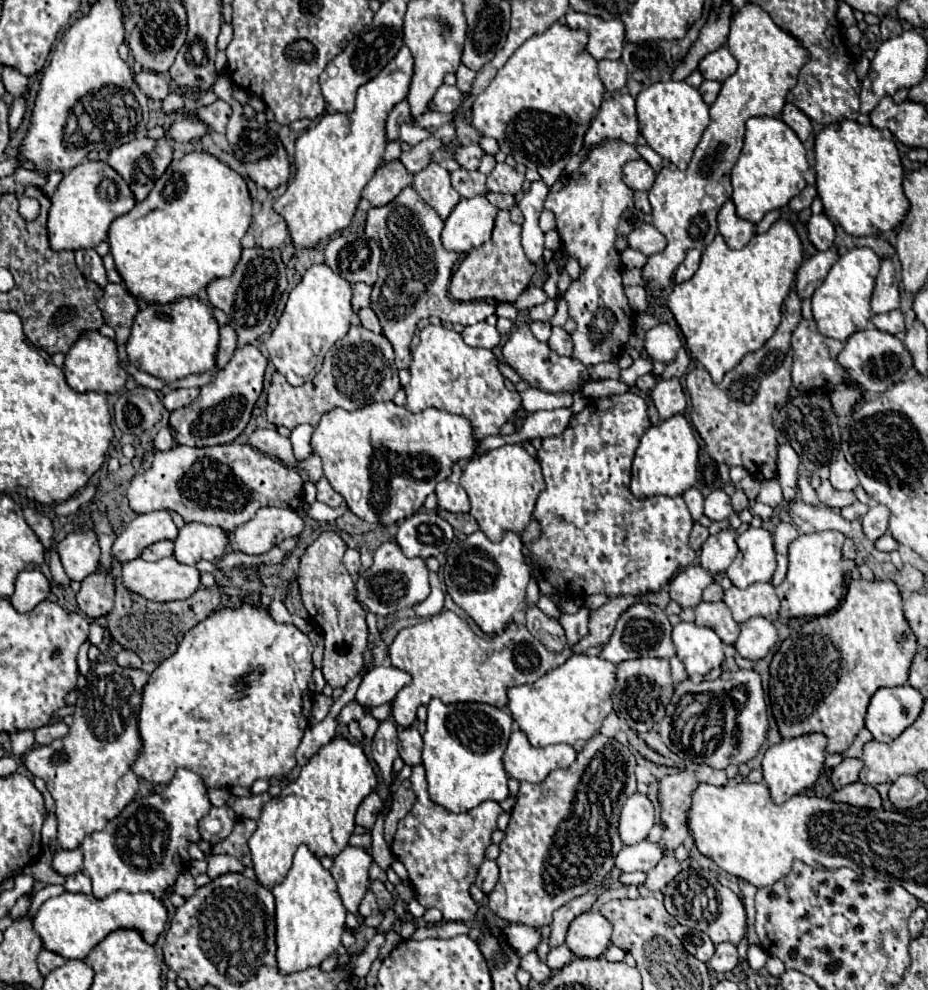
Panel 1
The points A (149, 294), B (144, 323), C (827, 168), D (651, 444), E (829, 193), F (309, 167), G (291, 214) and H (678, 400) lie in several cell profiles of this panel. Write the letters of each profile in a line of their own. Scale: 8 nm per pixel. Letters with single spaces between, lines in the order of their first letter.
A
B
C E
D
F G
H

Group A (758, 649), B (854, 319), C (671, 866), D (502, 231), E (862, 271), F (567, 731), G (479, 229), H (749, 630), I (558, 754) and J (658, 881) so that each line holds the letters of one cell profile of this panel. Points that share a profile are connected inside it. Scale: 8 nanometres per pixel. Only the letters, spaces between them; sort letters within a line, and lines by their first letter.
A H
B E
C J
D
F
G
I

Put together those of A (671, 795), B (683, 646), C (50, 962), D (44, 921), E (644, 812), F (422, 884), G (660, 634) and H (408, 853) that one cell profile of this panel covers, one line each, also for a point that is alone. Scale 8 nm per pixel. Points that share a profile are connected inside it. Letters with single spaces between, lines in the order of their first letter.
A
B
C
D
E
F H
G

